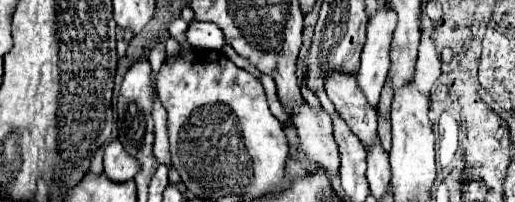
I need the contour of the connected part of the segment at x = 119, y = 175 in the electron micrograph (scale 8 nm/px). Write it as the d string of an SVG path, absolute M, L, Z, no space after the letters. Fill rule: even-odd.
M113 140L107 144L103 166L105 166L105 174L113 182L131 180L141 170L141 164L133 156L127 154L127 150L123 148L123 144L119 140Z

